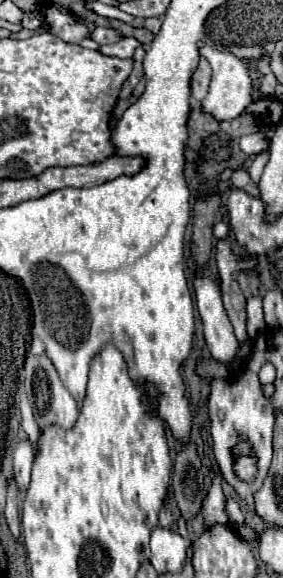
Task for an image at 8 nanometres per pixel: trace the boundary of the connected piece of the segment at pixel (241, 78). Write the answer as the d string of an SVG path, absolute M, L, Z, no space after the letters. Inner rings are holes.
M208 45L201 46L199 52L201 52L201 56L205 56L209 60L211 68L213 68L209 94L201 102L203 110L207 110L209 114L213 114L219 122L221 120L233 120L233 118L237 118L253 102L253 80L251 80L251 74L249 74L247 60L237 58L231 52L217 52L217 50L209 48Z

